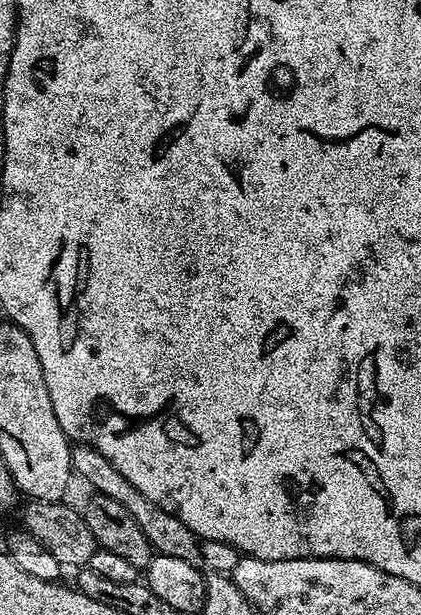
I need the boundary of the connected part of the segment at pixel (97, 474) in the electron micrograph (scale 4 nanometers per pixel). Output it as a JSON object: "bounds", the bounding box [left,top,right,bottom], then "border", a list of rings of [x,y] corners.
{"bounds":[72,444,201,564],"border":[[[77,444],[72,447],[72,451],[76,477],[78,479],[86,478],[97,489],[94,491],[98,495],[111,500],[119,500],[119,504],[123,504],[123,508],[127,508],[127,512],[131,512],[131,516],[135,516],[139,528],[143,528],[143,534],[147,536],[147,540],[156,553],[179,556],[179,560],[187,560],[194,564],[201,562],[199,539],[191,532],[191,528],[187,528],[187,524],[183,524],[183,520],[171,516],[171,512],[163,512],[163,508],[151,500],[147,500],[147,496],[143,496],[143,492],[131,488],[131,484],[127,484],[127,480],[123,480],[123,476],[119,476],[119,472],[115,472],[115,464],[111,464],[111,460],[107,460],[107,456],[103,456],[95,448]]]}

